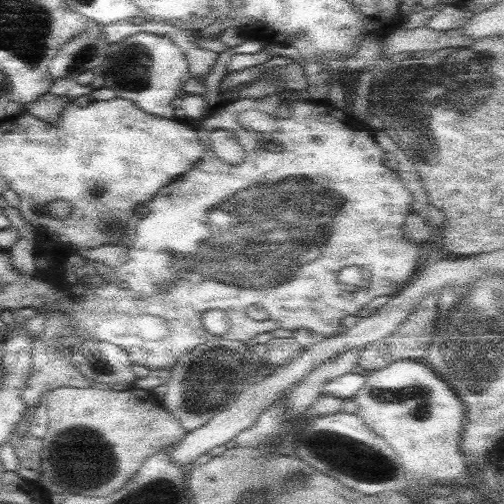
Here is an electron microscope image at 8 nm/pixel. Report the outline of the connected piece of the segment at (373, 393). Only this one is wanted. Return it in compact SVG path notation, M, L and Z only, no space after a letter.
M404 359L369 372L364 388L353 397L358 404L357 416L385 438L402 461L409 480L405 490L427 489L416 485L416 479L446 485L479 483L462 453L461 442L468 418L464 402L456 394L426 362Z

